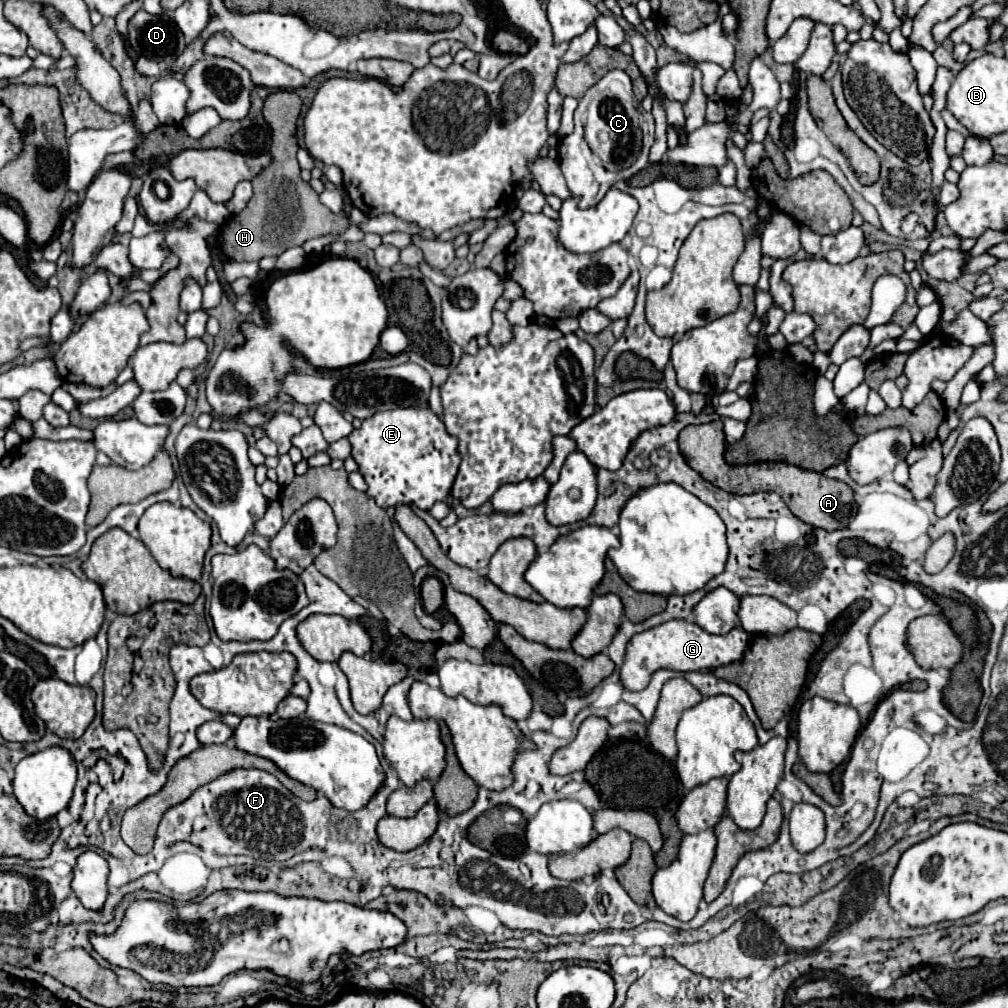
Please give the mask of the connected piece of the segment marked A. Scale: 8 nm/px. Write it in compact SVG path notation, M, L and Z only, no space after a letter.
M712 421L706 425L688 425L680 433L680 451L686 457L688 465L696 469L706 481L712 485L736 493L736 495L750 495L758 491L774 491L778 493L784 503L790 507L790 511L802 519L804 523L810 523L814 527L834 531L848 525L848 521L856 515L856 503L852 489L838 481L824 477L816 471L806 471L790 463L754 463L754 465L730 465L724 461L726 451L726 437L722 429L722 421Z

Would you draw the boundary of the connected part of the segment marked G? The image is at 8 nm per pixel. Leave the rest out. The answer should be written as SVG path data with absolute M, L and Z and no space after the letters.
M674 619L642 631L634 635L626 647L624 665L620 669L620 681L624 689L642 691L646 683L650 683L650 675L658 669L672 669L672 671L712 671L714 667L722 667L726 663L734 663L734 659L742 659L742 651L746 651L750 637L742 627L732 629L728 635L712 635L706 633L700 625L684 619Z

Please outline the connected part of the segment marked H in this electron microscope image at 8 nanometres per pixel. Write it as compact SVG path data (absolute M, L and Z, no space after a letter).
M292 91L270 93L264 101L264 119L272 129L270 153L274 161L252 179L254 195L246 209L238 215L232 215L220 231L220 247L228 259L258 261L260 257L278 257L288 247L302 245L304 241L322 235L340 235L350 225L346 217L336 215L328 207L324 207L318 193L300 177L296 159L296 121L300 115L300 107L302 99Z

